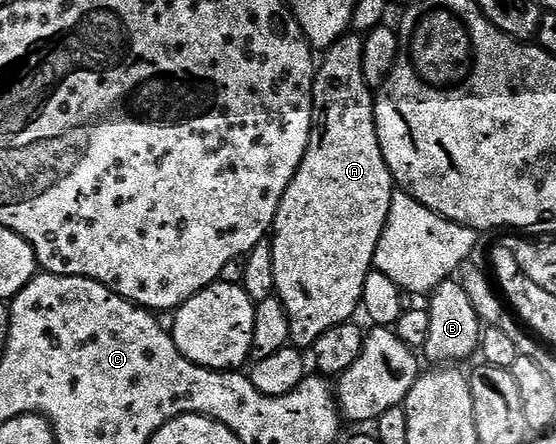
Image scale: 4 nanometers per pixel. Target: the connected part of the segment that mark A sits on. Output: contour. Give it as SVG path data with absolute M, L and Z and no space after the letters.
M359 33L342 35L335 44L326 48L327 55L318 64L315 72L315 88L313 97L313 113L311 114L311 136L309 145L305 149L305 157L293 177L293 181L285 189L281 197L281 205L275 214L273 234L270 236L271 253L273 255L273 281L275 282L275 295L282 301L283 309L287 314L290 342L300 349L309 349L329 329L348 322L354 311L360 310L363 301L363 286L365 277L373 270L375 262L375 250L379 244L381 233L385 229L385 221L389 217L389 205L391 204L391 192L396 190L397 184L391 171L385 165L385 157L381 153L381 145L375 128L375 95L372 88L367 86L363 76L363 41L364 36Z

